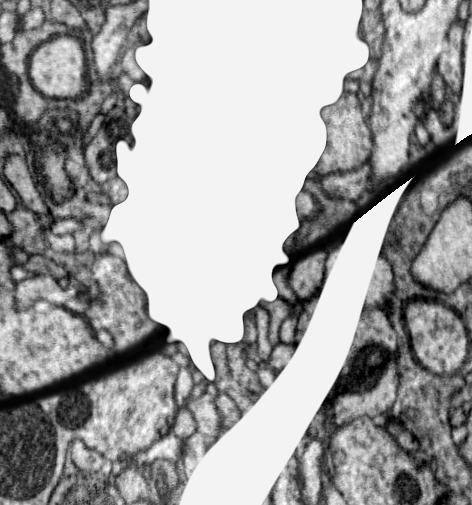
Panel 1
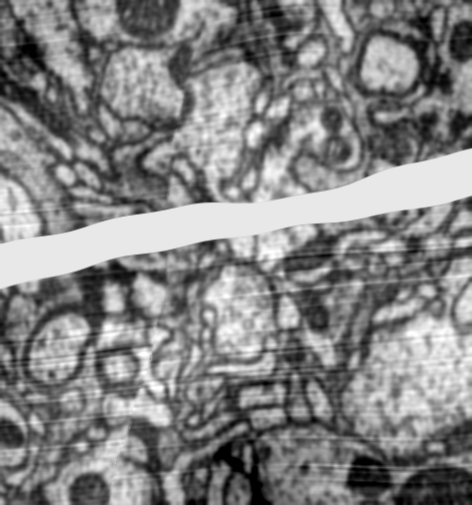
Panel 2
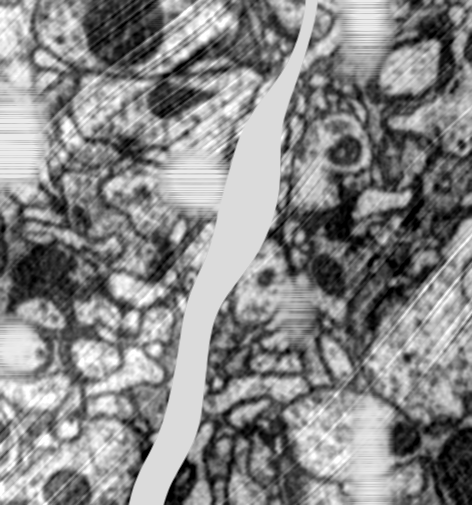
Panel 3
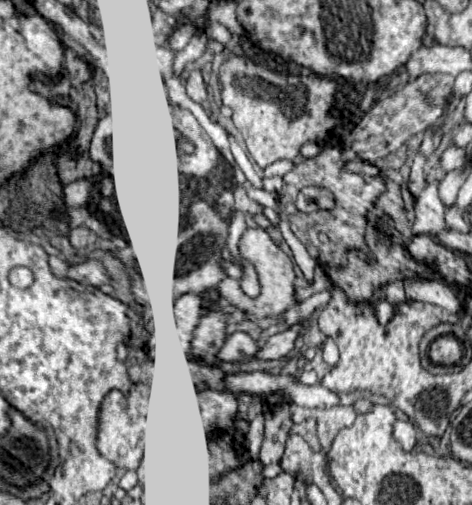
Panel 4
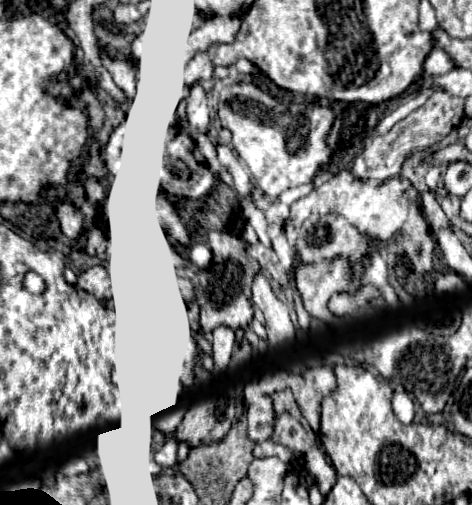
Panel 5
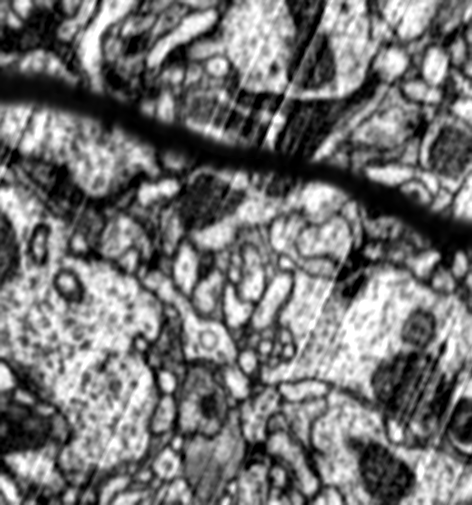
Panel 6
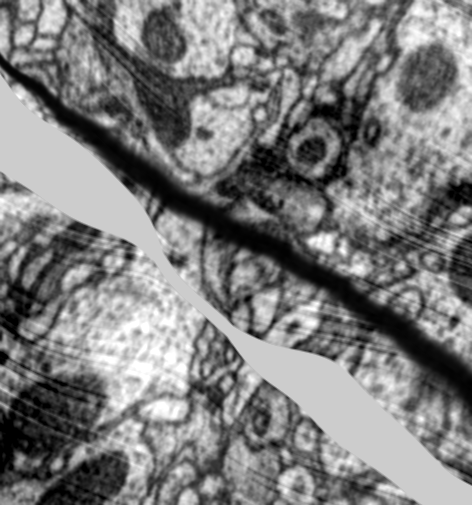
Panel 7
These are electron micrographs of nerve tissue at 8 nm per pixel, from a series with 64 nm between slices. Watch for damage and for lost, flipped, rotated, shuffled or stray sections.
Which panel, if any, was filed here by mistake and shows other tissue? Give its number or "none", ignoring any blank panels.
none

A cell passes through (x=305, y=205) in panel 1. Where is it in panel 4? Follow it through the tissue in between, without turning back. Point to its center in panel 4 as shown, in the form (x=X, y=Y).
(x=326, y=238)

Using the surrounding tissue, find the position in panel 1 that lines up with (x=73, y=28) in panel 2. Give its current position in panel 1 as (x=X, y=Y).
(x=387, y=63)

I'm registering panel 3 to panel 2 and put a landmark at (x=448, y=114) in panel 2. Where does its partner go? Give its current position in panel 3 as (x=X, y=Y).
(x=463, y=117)

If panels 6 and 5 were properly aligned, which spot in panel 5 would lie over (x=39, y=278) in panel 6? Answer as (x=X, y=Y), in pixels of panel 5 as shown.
(x=34, y=302)

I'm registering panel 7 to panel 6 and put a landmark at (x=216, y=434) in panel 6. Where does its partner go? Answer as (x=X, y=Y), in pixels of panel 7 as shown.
(x=251, y=459)

